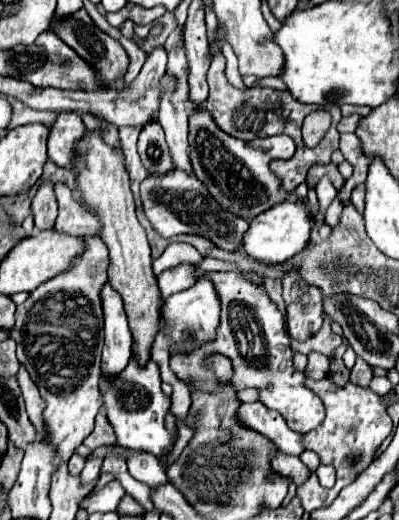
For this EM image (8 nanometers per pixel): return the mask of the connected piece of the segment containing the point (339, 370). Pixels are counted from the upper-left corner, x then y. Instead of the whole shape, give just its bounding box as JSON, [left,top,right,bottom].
[330,358,350,386]

